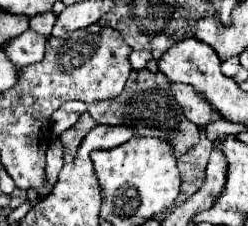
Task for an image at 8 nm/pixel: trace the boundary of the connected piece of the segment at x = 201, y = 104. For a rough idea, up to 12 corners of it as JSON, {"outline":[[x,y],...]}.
{"outline":[[171,85],[189,121],[205,127],[219,121],[209,101],[191,85]]}

